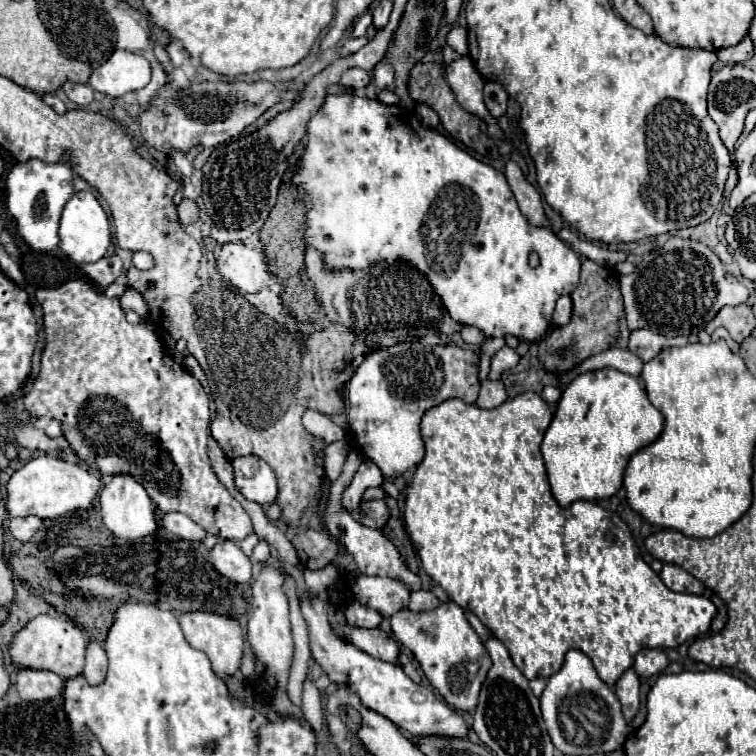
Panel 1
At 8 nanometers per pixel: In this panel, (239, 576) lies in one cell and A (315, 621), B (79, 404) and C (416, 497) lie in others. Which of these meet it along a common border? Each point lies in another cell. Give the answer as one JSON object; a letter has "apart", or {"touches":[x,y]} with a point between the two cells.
{"A":"apart","B":{"touches":[231,540]},"C":"apart"}

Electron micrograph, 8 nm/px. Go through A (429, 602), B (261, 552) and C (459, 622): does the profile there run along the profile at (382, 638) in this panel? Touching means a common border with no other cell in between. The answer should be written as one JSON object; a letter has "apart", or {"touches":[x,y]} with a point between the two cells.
{"A":"apart","B":"apart","C":{"touches":[397,642]}}

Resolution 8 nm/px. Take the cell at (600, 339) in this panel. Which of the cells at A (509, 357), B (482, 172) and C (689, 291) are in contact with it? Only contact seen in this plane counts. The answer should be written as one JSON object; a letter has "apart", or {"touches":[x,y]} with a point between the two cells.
{"A":"apart","B":{"touches":[578,277]},"C":{"touches":[621,295]}}

